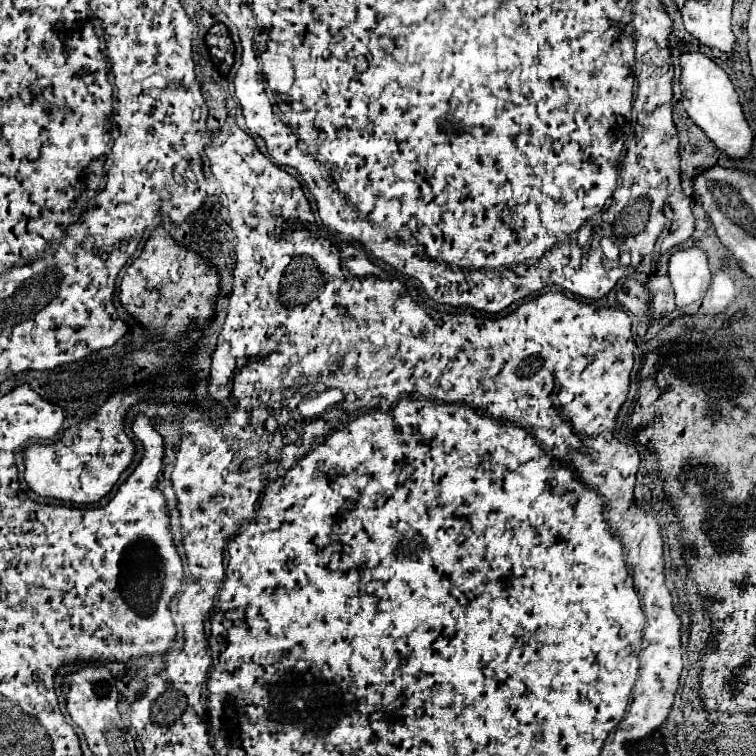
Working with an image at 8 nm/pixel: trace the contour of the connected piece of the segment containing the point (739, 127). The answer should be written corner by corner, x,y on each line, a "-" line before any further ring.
684,53
680,57
680,65
682,65
680,85
682,85
682,95
684,95
682,103
692,123
698,125
706,133
706,137
728,159
746,159
752,151
754,133
742,113
738,93
732,81
728,79
728,75
724,73
724,69
718,67
712,59
708,59
702,53

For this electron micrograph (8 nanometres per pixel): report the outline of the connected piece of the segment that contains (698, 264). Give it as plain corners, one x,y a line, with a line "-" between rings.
698,247
676,251
670,257
668,277
676,291
676,307
682,309
698,301
710,287
710,279
712,279
706,253

